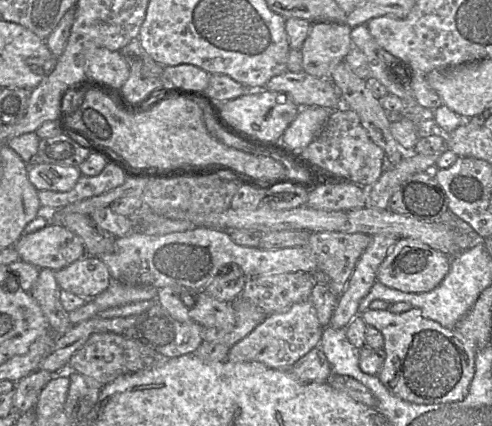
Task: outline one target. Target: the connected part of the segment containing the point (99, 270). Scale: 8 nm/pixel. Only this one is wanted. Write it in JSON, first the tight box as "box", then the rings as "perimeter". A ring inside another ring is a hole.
{"box":[55,255,112,300],"perimeter":[[[89,255],[55,271],[55,278],[62,290],[85,300],[105,291],[112,281],[106,264],[101,259]]]}

